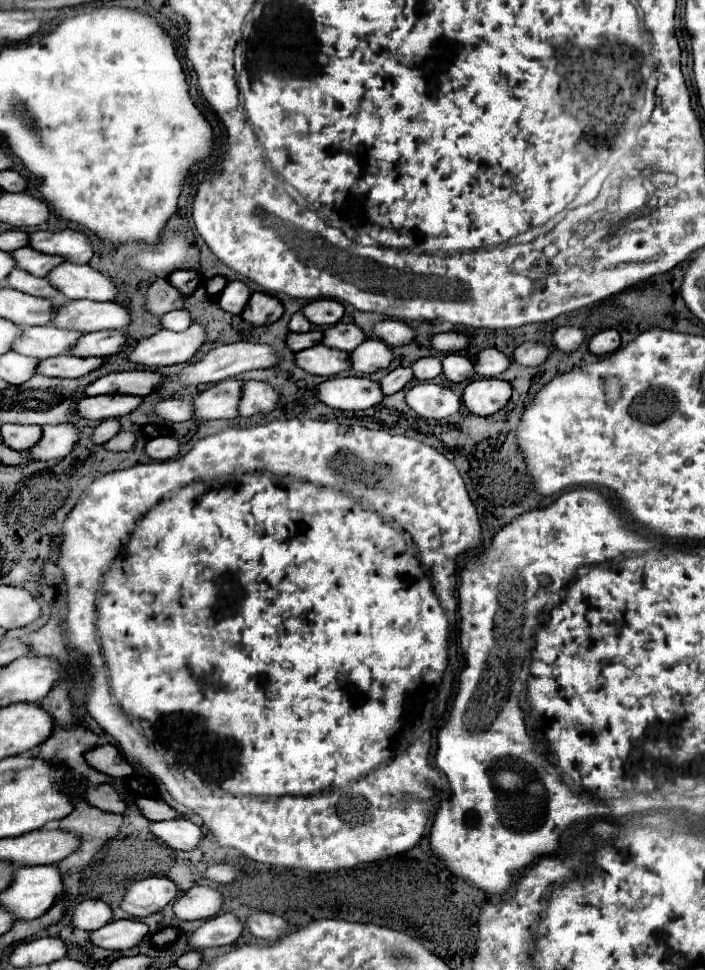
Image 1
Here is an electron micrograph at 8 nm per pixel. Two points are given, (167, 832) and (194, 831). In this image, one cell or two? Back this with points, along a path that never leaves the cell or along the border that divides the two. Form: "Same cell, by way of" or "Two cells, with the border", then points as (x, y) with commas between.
Same cell, by way of (180, 832)

